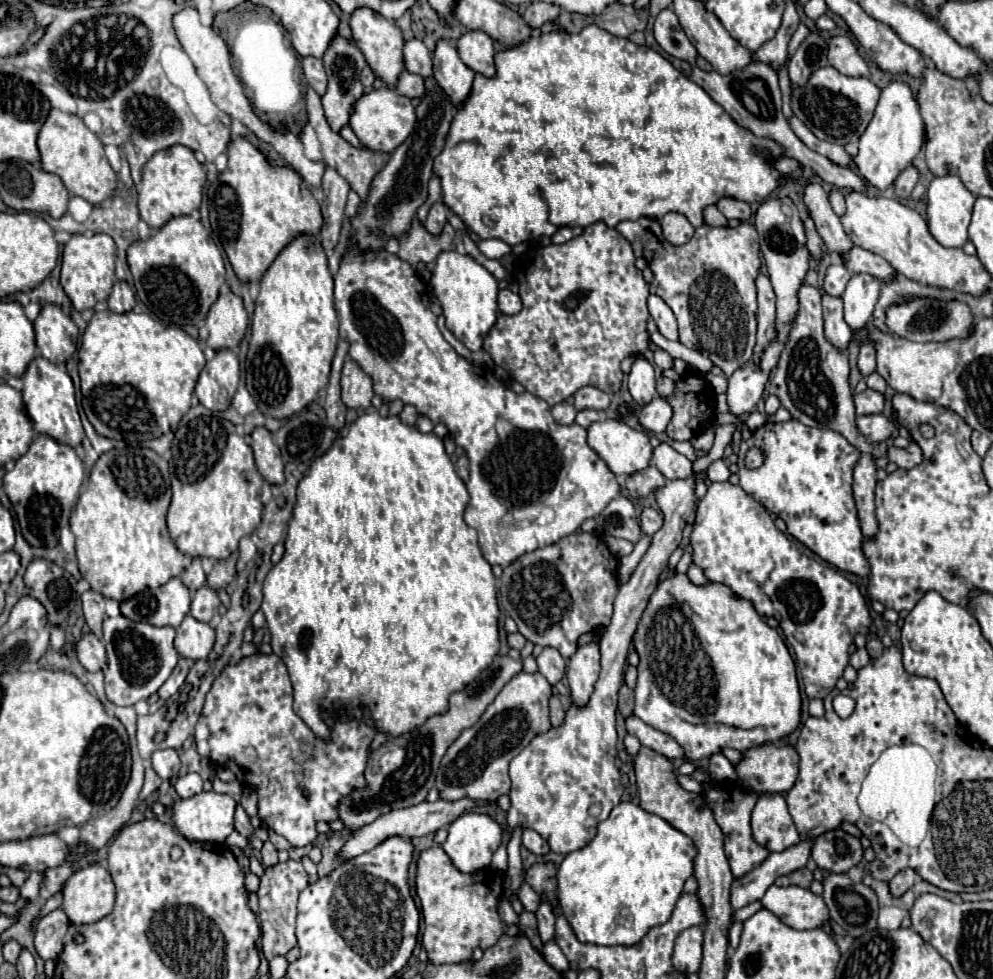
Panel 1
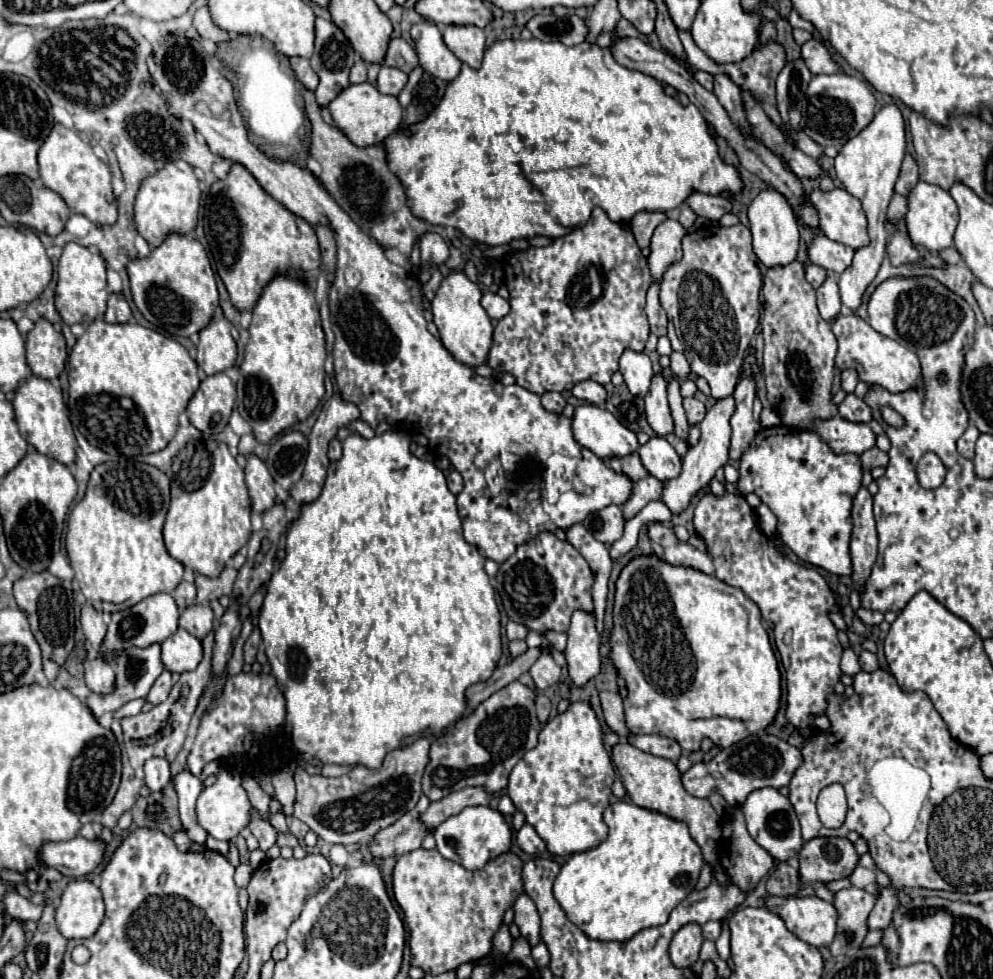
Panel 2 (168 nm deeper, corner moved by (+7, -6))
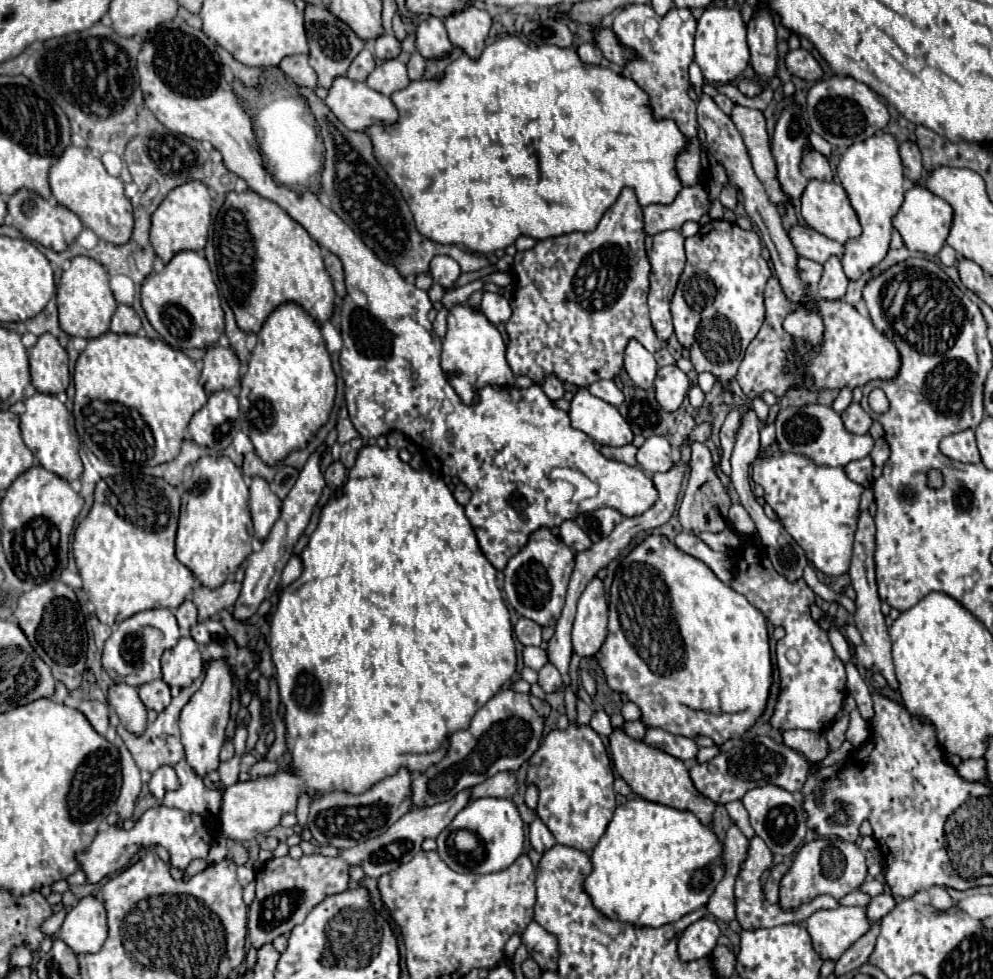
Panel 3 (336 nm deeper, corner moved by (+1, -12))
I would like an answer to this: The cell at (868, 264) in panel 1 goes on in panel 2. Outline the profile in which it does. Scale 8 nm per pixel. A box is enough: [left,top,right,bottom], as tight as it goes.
[807,234,855,274]

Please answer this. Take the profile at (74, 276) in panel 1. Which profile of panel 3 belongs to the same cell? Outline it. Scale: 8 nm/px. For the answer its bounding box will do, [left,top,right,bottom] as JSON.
[57,256,117,338]

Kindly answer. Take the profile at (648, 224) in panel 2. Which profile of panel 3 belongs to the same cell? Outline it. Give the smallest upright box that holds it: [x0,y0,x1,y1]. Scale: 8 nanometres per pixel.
[643,184,709,236]

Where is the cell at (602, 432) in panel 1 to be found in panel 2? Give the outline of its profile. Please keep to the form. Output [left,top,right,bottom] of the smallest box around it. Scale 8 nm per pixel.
[573,404,639,460]

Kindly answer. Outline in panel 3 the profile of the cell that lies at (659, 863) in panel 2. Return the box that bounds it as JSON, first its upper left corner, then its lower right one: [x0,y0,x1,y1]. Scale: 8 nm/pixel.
[585,798,725,926]

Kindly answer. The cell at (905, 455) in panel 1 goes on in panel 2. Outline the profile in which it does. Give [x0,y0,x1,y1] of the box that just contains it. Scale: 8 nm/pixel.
[861,446,889,470]

